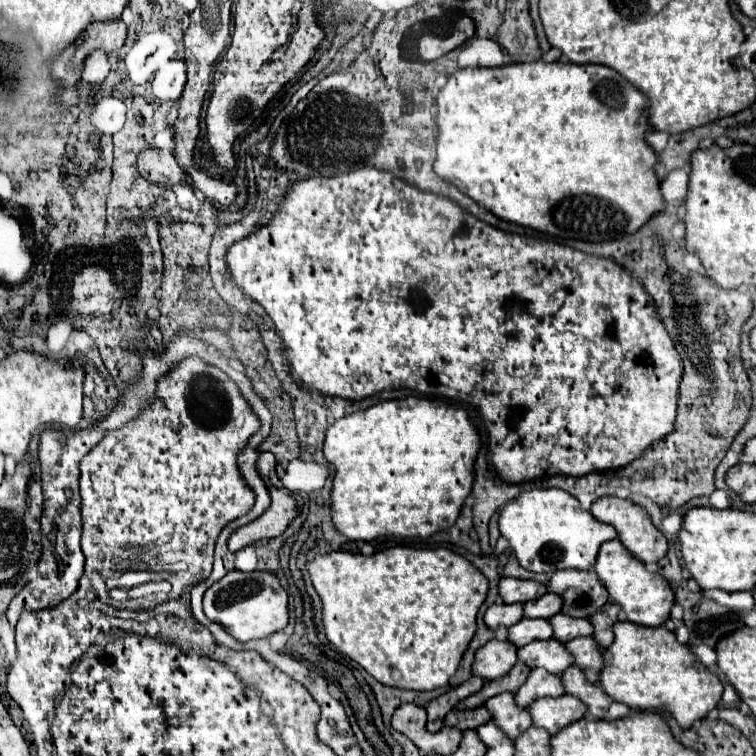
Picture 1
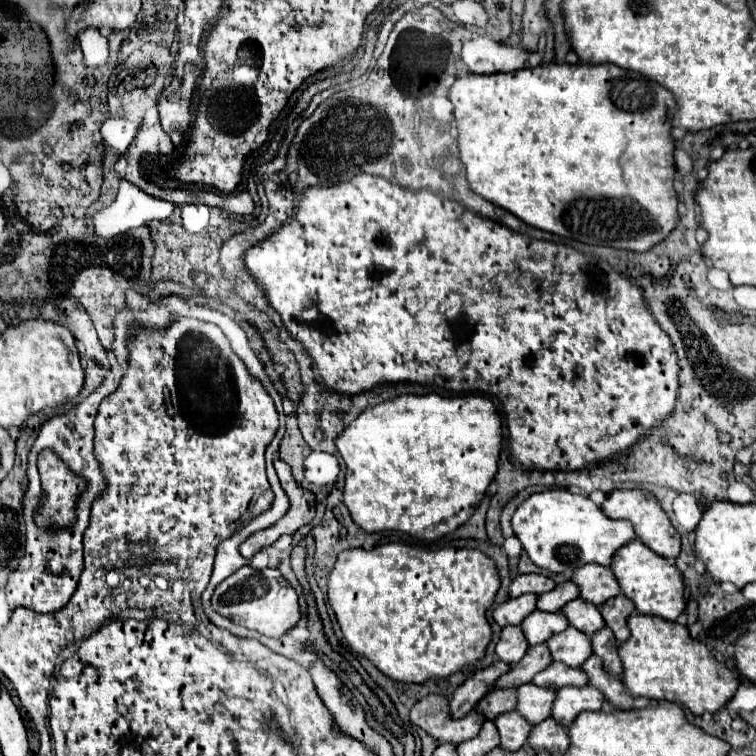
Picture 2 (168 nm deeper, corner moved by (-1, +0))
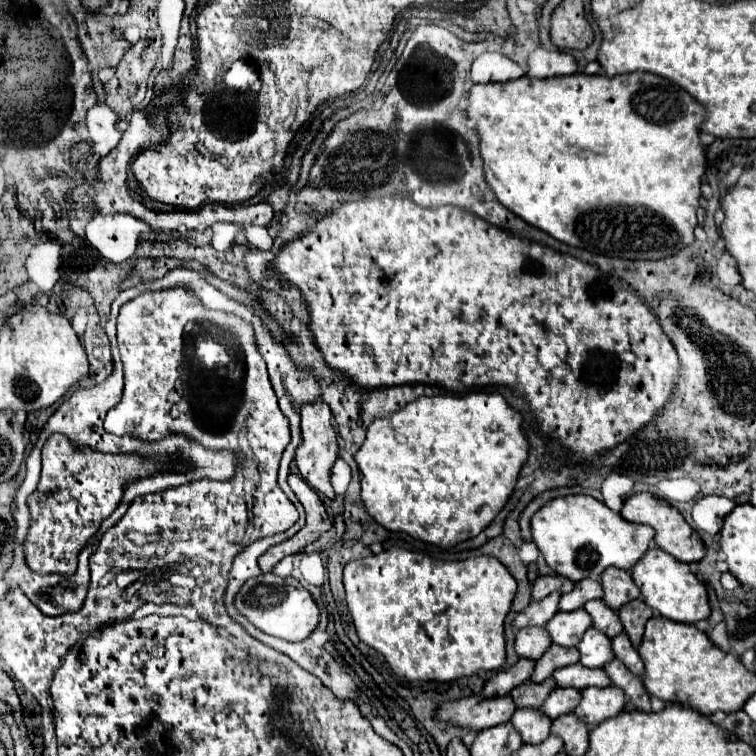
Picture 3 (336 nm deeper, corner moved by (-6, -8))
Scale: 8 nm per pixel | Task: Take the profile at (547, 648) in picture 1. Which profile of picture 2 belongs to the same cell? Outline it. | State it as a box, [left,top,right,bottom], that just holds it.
[547,626,593,668]

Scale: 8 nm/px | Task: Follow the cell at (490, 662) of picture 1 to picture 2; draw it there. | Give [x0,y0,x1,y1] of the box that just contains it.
[495,626,529,664]

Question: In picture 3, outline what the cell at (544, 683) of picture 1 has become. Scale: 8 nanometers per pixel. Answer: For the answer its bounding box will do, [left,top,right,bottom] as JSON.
[552,664,610,688]

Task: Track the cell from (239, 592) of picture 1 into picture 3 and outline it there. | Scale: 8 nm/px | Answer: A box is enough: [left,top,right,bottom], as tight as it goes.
[234,574,320,642]

